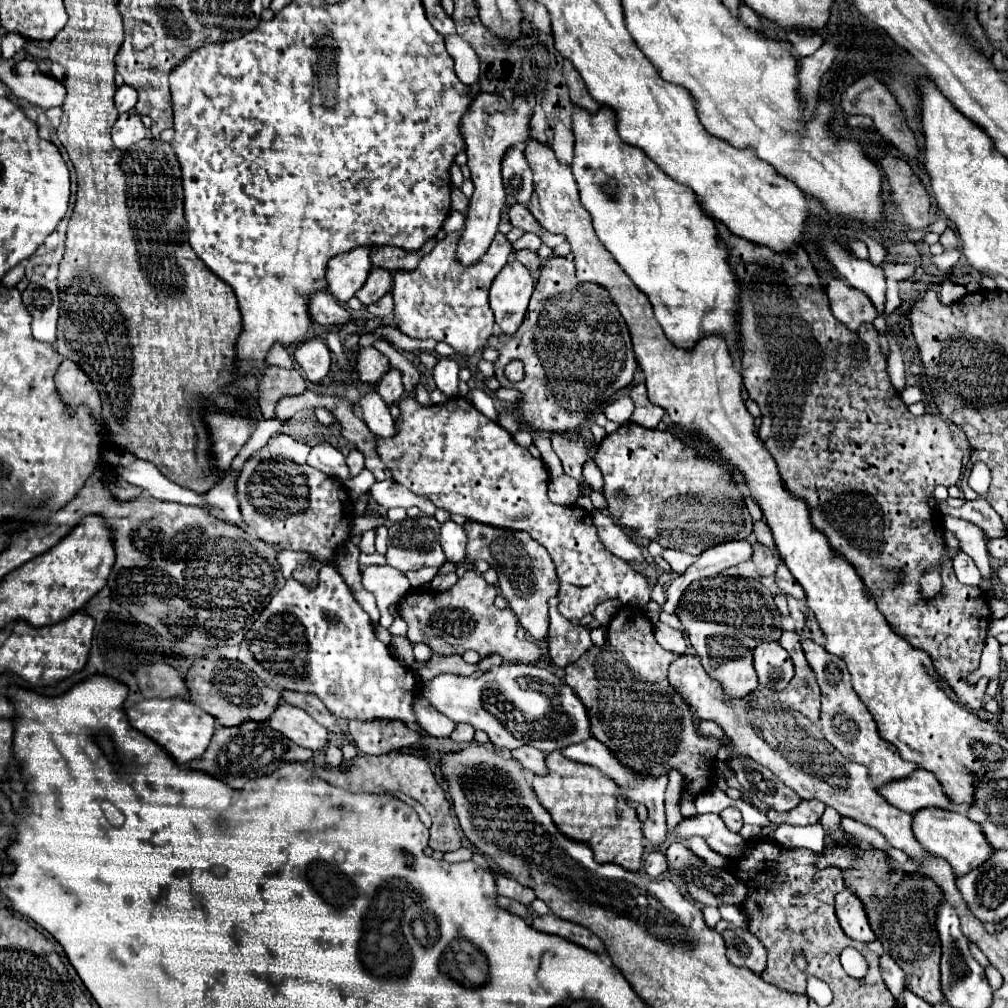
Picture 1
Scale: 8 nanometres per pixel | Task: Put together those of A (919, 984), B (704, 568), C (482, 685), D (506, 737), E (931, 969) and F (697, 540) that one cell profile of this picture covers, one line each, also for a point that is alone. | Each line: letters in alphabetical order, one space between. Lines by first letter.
A E
B
C D
F

